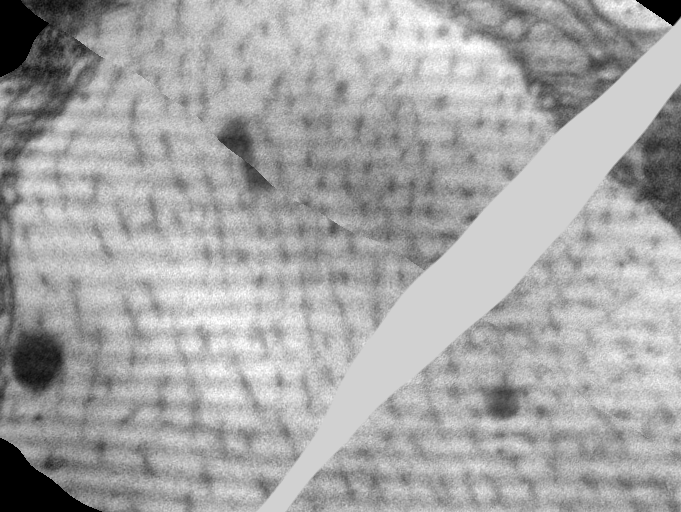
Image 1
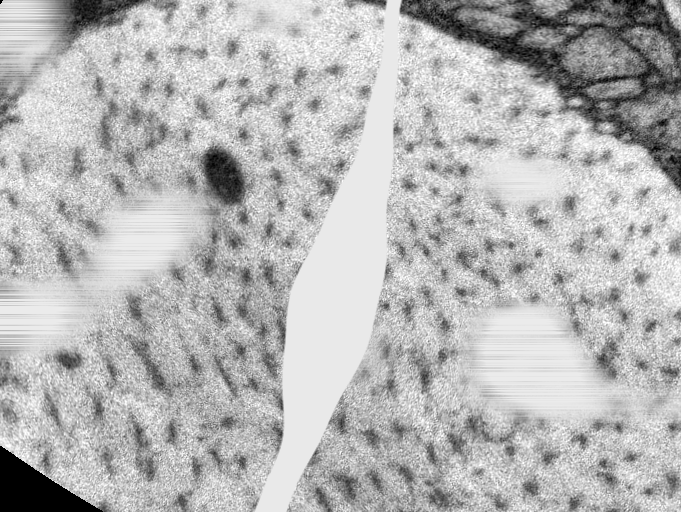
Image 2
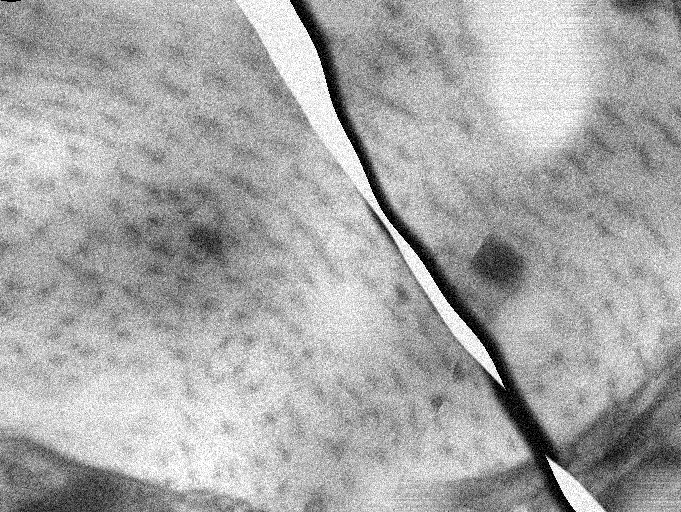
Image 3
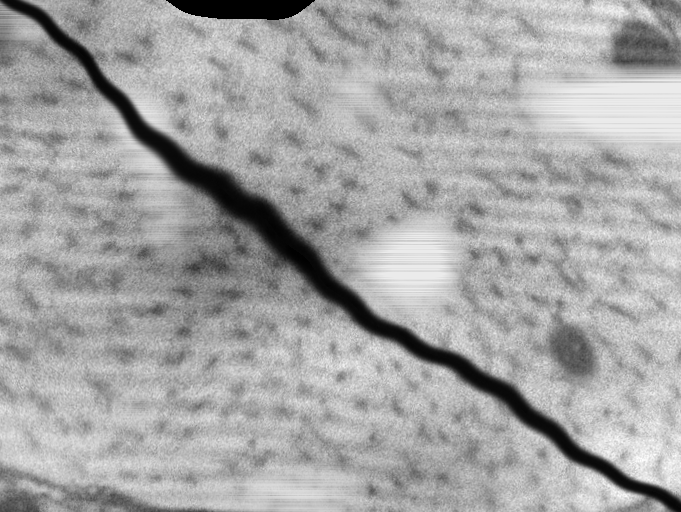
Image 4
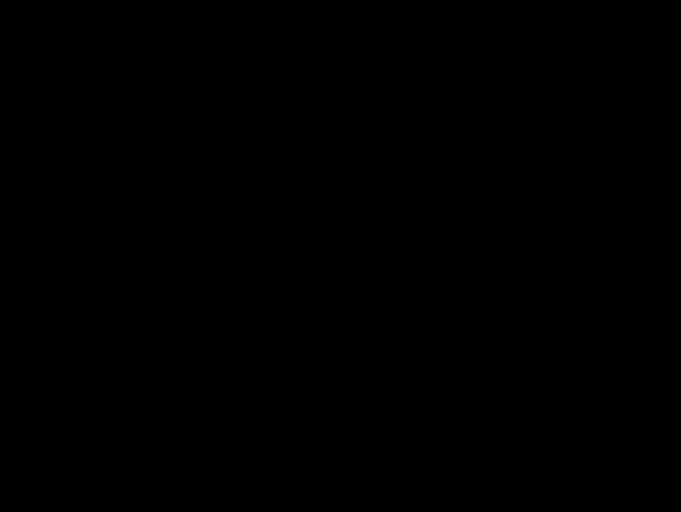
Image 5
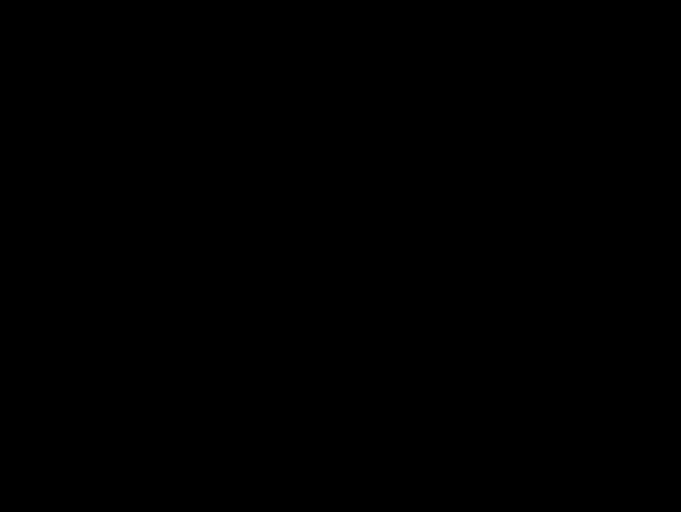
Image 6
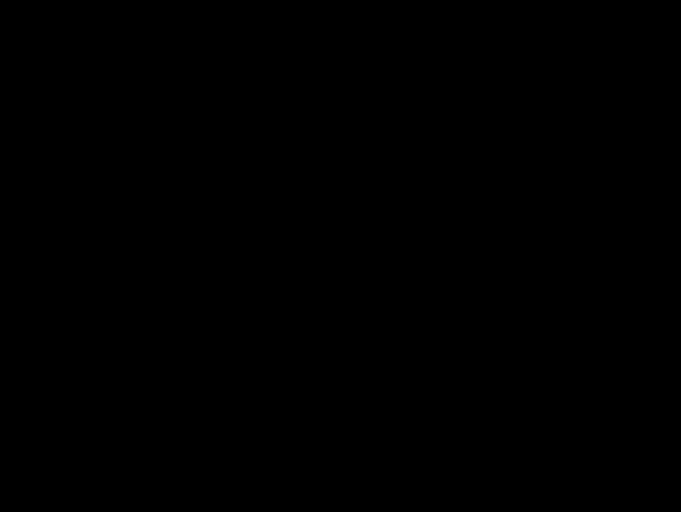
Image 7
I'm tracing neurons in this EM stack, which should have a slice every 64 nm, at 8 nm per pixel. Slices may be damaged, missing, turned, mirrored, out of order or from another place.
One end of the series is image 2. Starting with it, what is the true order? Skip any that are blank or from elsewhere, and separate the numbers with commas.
2, 3, 1, 4

